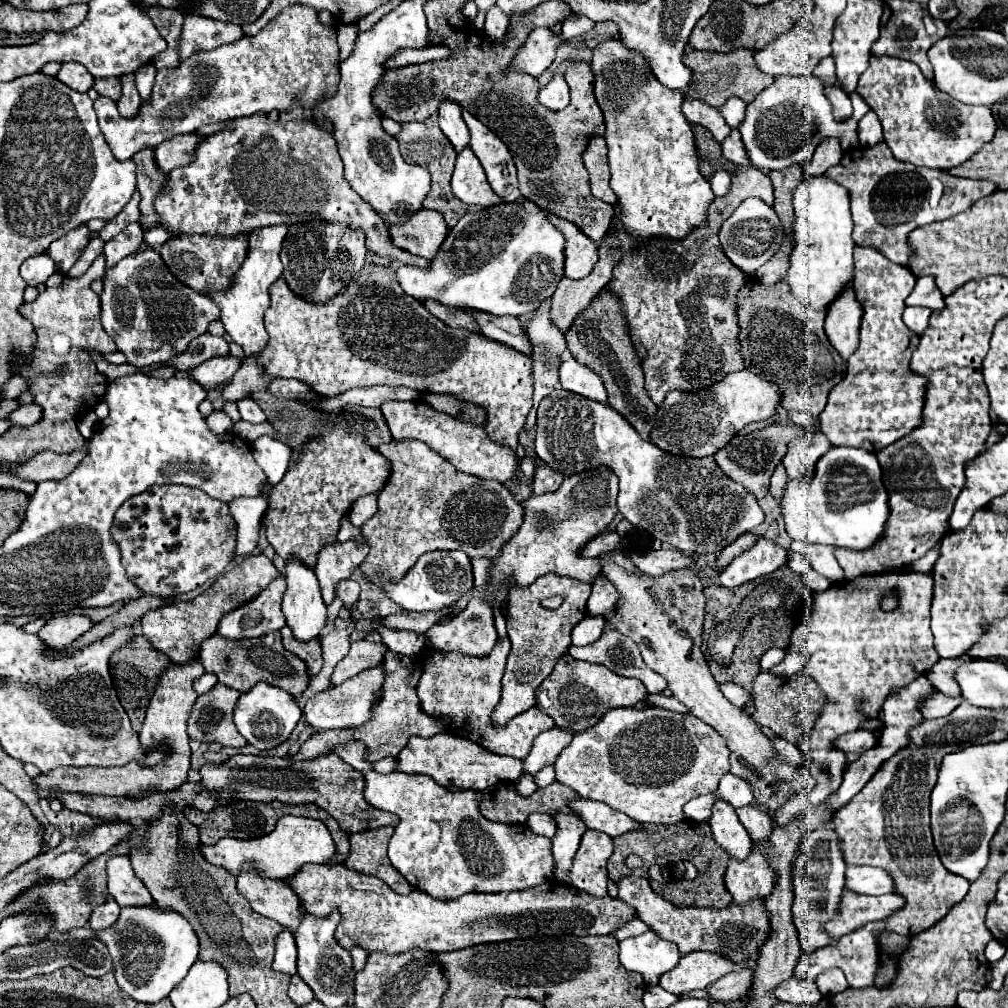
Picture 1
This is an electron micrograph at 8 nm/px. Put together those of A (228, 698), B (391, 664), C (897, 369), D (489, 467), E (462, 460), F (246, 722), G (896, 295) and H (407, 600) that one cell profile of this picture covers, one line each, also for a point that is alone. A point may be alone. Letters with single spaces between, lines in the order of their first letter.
A
B
C G
D E
F
H

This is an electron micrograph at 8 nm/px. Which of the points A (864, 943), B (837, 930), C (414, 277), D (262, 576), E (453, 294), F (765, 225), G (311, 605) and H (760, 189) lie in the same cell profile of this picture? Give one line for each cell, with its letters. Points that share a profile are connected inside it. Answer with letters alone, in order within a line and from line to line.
A
B
C E
D
F
G
H

